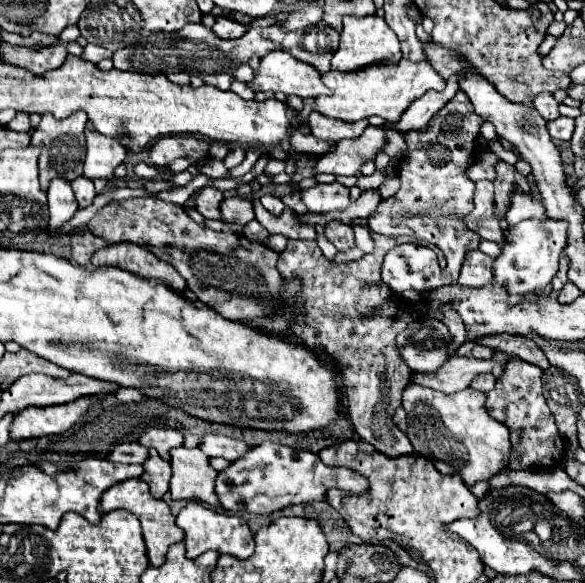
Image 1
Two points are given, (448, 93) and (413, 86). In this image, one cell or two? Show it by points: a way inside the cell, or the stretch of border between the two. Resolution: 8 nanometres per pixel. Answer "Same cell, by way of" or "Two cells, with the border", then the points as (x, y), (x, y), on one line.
Two cells, with the border (390, 125), (398, 123), (401, 115), (411, 106), (411, 103), (420, 99), (427, 91), (440, 91), (442, 88), (445, 88), (446, 83), (444, 80)

